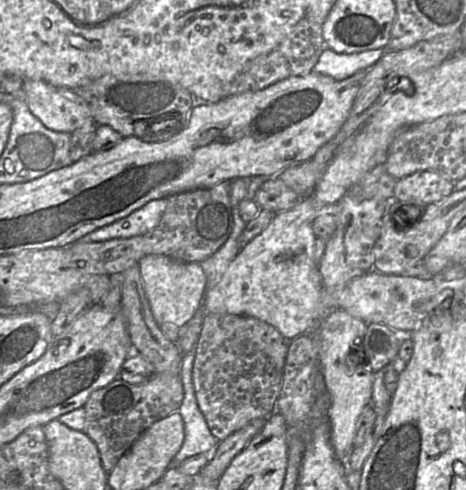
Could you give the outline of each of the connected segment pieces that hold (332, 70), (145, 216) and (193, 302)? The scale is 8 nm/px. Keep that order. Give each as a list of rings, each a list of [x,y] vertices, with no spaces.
[[[324,48],[313,71],[344,80],[357,72],[367,71],[376,64],[387,49],[368,50],[352,54],[339,54],[329,48]]]
[[[167,198],[151,200],[127,217],[98,228],[80,240],[93,243],[146,234],[158,225],[166,206]]]
[[[150,254],[140,260],[139,270],[145,295],[158,325],[172,323],[180,328],[201,307],[206,292],[206,275],[199,263]]]

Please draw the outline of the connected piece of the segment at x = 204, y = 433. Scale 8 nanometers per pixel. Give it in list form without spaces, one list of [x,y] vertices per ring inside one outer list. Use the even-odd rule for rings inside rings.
[[[194,350],[183,356],[179,375],[183,384],[184,398],[178,409],[184,422],[184,441],[168,468],[179,467],[187,458],[201,453],[210,454],[219,440],[210,431],[205,417],[199,409],[192,380],[195,359]]]

